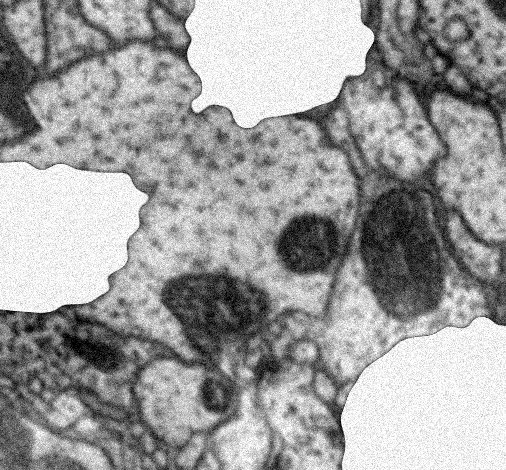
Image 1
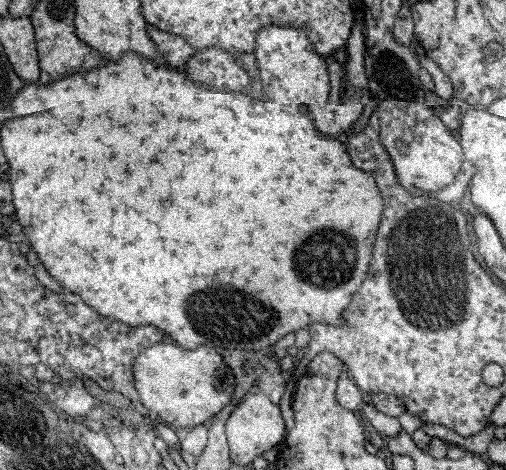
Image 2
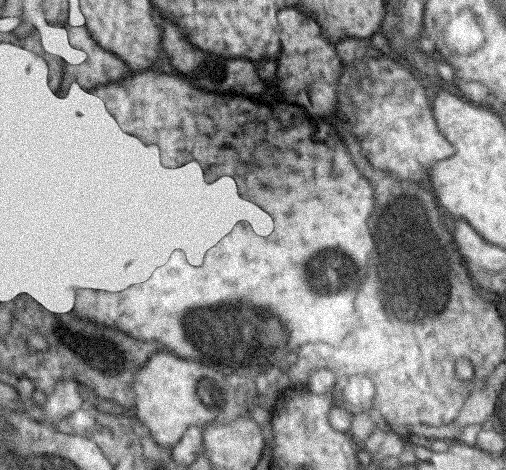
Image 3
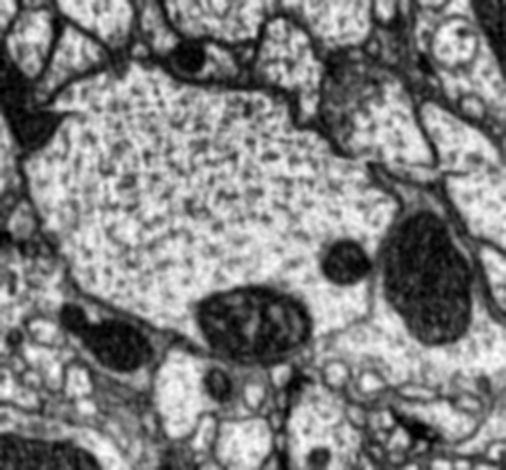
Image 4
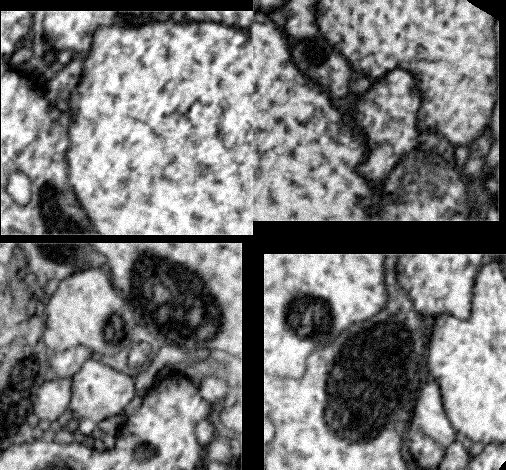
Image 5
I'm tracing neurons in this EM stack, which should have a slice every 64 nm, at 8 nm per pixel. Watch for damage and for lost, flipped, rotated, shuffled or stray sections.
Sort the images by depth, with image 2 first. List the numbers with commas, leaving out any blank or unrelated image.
2, 1, 3, 5, 4

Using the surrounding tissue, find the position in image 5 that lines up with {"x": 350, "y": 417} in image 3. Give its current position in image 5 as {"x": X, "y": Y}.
{"x": 214, "y": 434}

